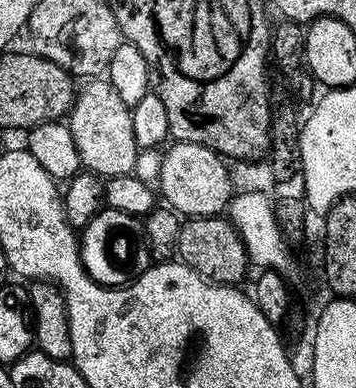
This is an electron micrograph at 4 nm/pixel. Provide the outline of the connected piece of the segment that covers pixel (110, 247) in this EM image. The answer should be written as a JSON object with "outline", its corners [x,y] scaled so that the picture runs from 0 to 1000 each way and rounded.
{"outline":[[[287,534],[222,598],[228,673],[270,732],[334,742],[399,719],[433,668],[407,603],[399,559],[371,557],[331,536]]]}

